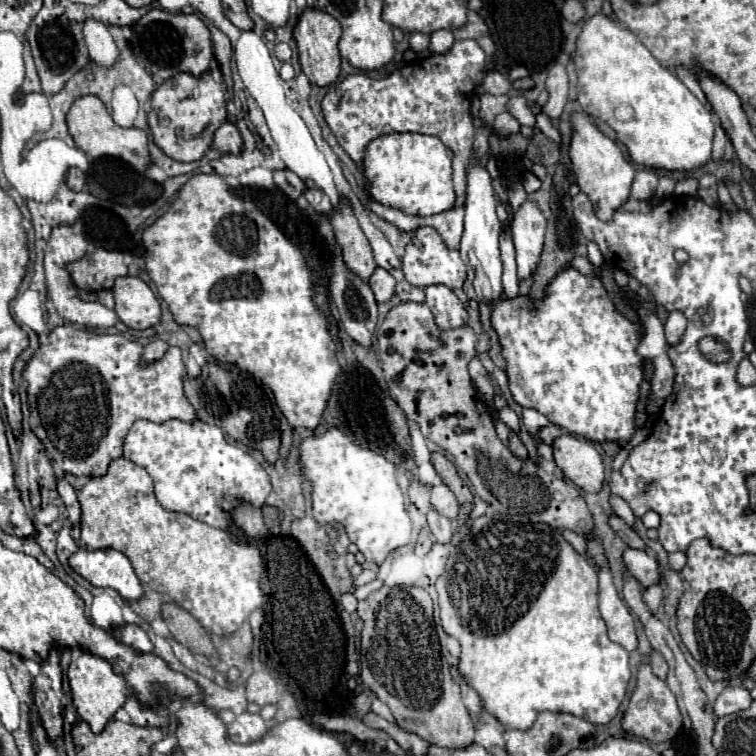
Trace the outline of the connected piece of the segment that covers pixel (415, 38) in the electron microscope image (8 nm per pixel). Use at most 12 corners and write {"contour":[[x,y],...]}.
{"contour":[[410,33],[410,47],[416,53],[428,49],[430,35]]}

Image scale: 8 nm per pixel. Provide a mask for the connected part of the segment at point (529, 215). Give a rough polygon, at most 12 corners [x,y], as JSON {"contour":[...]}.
{"contour":[[536,201],[512,219],[518,279],[534,273],[546,233]]}

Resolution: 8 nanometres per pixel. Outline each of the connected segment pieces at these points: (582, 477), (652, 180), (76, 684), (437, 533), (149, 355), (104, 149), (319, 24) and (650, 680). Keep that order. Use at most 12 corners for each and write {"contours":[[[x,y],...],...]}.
{"contours":[[[576,435],[552,445],[562,473],[588,493],[604,481],[602,455]],[[650,169],[636,171],[632,197],[650,199],[658,175]],[[106,659],[70,665],[78,717],[100,733],[128,697]],[[436,509],[428,511],[428,527],[438,543],[448,543],[452,527]],[[150,341],[142,355],[142,365],[160,361],[168,343]],[[94,95],[78,97],[68,131],[90,157],[150,165],[142,129],[118,127]],[[314,7],[294,25],[300,67],[320,87],[340,75],[340,23]],[[640,663],[622,729],[650,743],[682,727],[674,693]]]}

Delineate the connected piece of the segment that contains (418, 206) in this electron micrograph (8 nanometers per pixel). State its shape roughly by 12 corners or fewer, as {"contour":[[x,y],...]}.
{"contour":[[392,133],[366,147],[370,195],[408,215],[454,205],[438,137]]}

